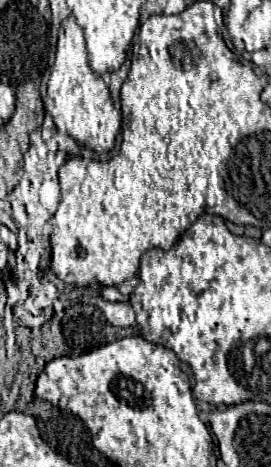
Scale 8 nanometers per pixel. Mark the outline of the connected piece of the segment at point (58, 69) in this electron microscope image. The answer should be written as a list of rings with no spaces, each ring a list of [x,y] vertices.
[[[74,16],[64,18],[58,32],[58,50],[48,80],[48,96],[54,100],[52,118],[60,130],[68,132],[74,140],[98,154],[108,152],[114,146],[121,130],[121,111],[114,108],[110,90],[100,74],[96,74],[88,64],[84,34]]]

